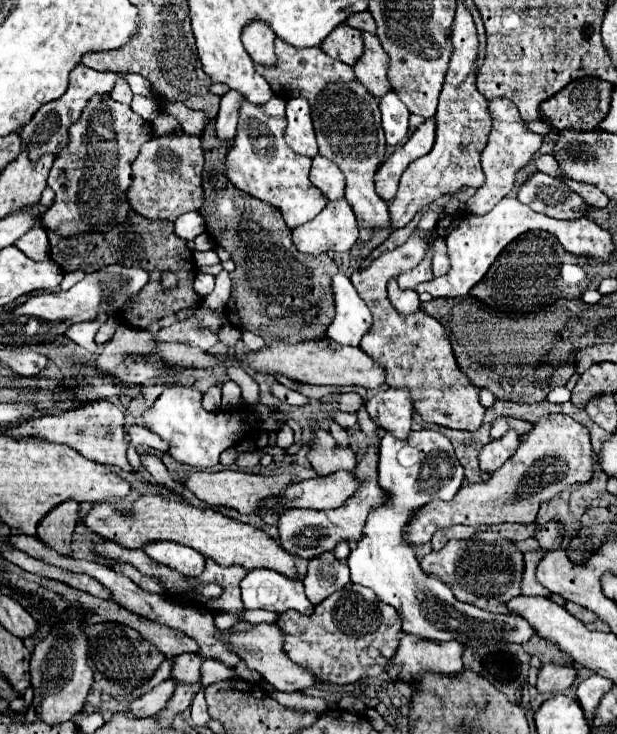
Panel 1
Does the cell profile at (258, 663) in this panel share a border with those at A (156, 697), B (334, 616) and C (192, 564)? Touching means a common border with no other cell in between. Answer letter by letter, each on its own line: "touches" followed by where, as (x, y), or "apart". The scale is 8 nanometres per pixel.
A: apart
B: touches (291, 658)
C: apart

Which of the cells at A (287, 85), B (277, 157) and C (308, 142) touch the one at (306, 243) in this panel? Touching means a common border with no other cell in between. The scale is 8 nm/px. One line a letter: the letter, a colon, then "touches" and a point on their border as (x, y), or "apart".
A: touches (351, 211)
B: touches (313, 218)
C: apart

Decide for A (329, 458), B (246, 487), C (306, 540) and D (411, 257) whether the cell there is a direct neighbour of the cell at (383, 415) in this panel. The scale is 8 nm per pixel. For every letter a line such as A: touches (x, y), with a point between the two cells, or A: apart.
A: apart
B: apart
C: touches (371, 417)
D: touches (411, 394)

